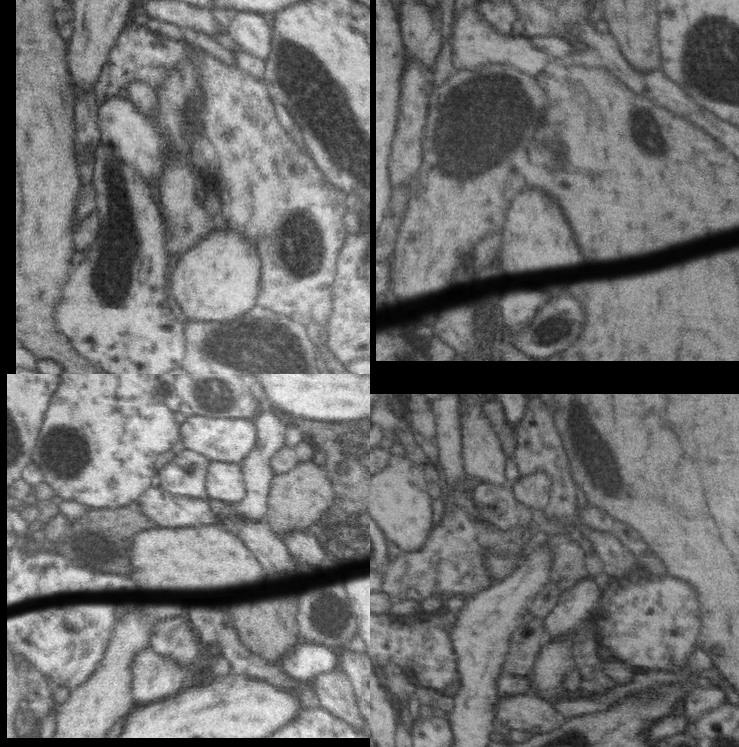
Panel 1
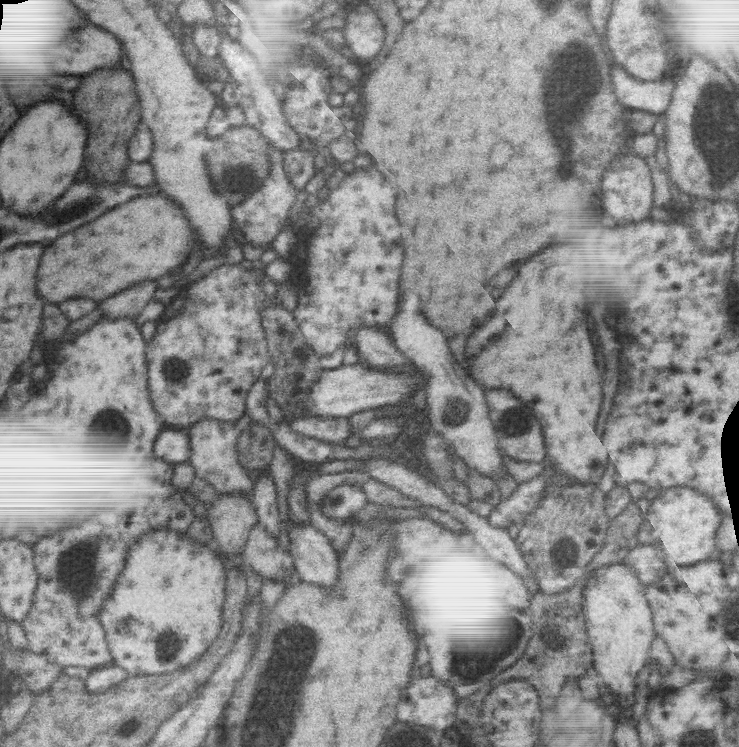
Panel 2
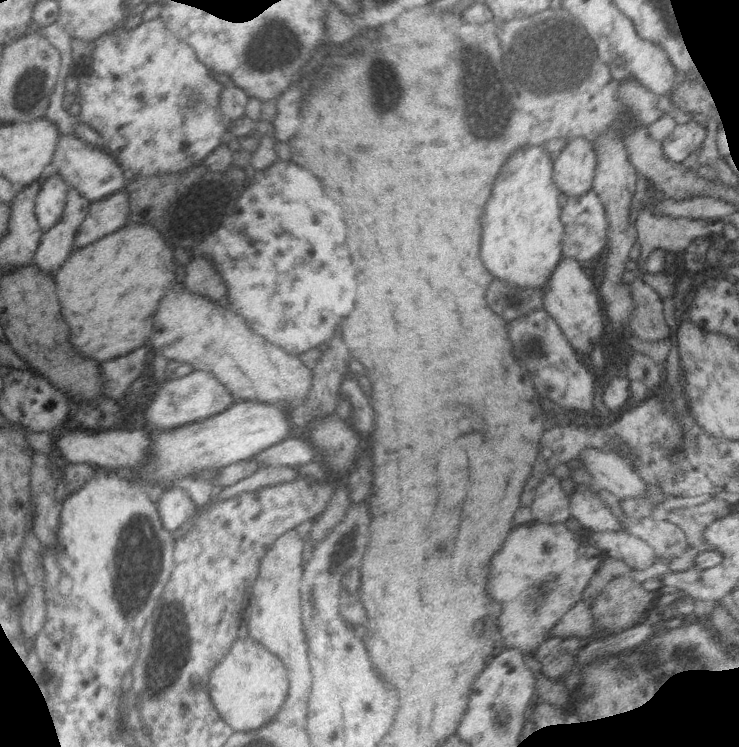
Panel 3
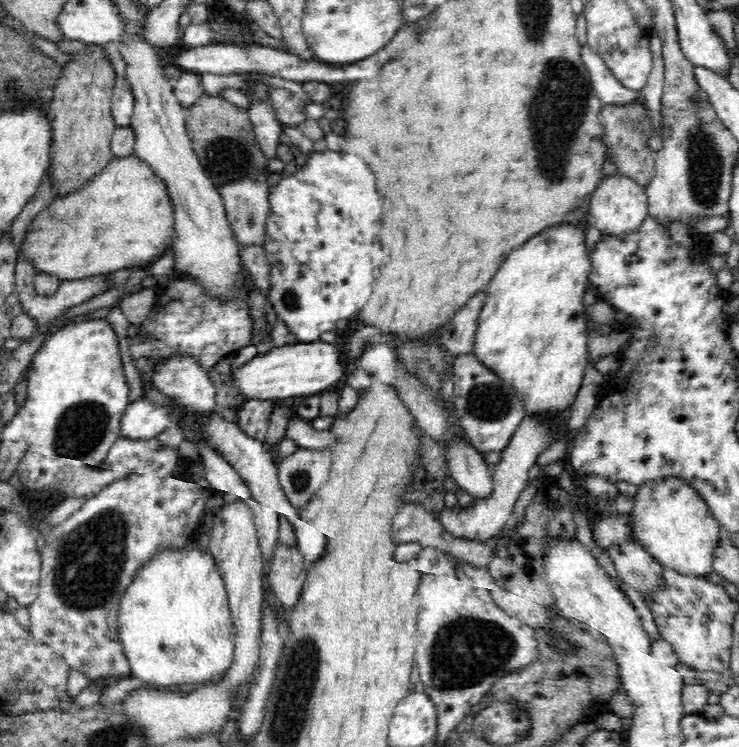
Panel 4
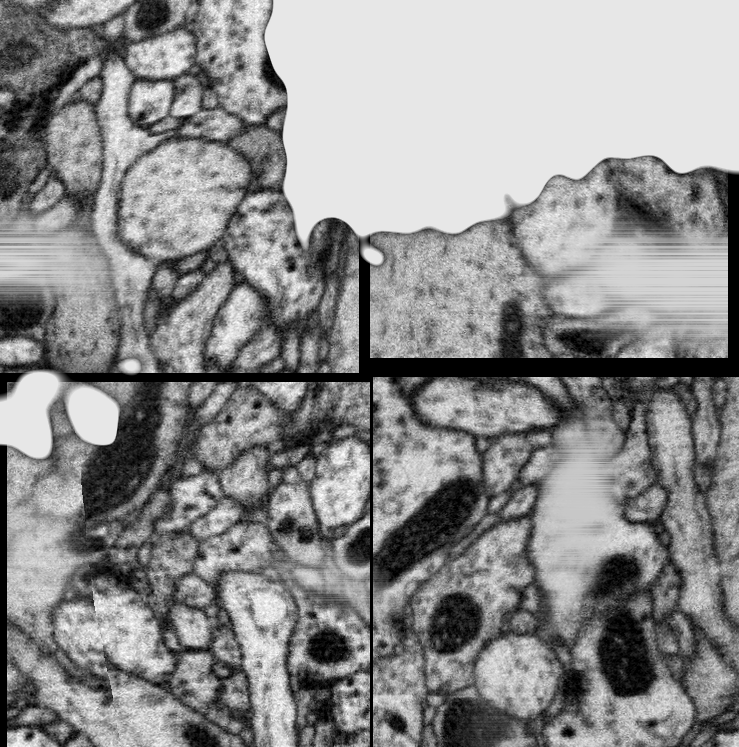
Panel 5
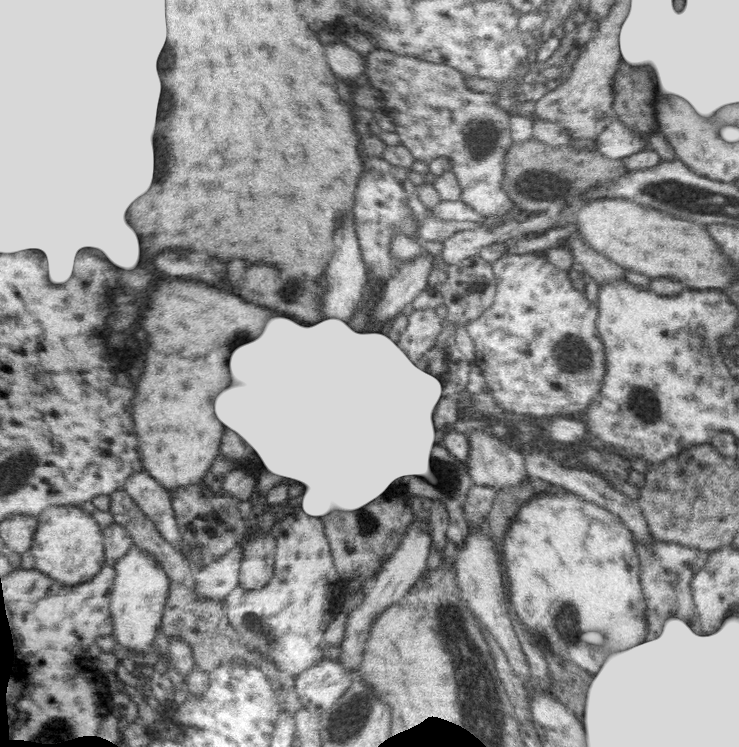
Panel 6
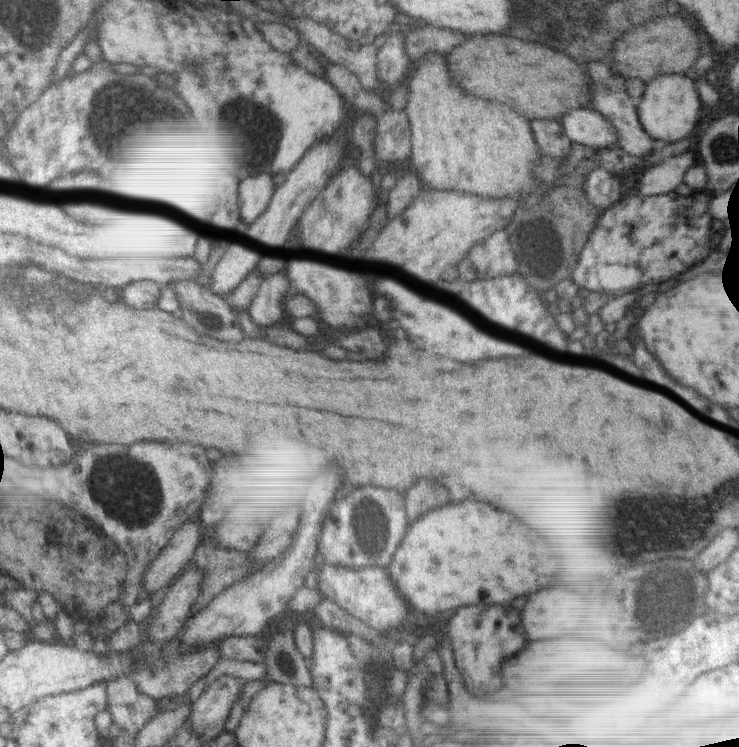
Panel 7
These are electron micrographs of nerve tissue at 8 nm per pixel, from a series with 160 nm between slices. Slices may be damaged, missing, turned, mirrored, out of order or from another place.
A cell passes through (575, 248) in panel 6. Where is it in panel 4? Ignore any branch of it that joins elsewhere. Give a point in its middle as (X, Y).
(43, 311)

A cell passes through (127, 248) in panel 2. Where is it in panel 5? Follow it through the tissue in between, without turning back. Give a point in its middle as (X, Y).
(180, 194)

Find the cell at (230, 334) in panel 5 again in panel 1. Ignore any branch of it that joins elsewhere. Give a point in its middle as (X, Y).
(154, 680)

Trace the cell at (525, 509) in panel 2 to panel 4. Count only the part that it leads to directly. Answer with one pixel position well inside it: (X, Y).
(485, 522)

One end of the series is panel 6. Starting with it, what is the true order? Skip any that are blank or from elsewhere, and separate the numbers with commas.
6, 2, 4, 7, 3, 1, 5

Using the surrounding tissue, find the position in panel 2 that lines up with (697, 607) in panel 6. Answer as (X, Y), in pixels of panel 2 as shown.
(35, 594)

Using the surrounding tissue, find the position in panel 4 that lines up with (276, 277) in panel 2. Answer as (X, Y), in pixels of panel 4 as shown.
(265, 261)

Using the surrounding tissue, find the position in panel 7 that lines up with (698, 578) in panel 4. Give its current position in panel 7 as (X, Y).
(232, 742)

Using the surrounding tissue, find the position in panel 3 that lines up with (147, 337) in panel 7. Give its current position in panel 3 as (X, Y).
(382, 589)

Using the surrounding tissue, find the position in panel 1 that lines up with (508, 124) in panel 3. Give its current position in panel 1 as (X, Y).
(537, 179)

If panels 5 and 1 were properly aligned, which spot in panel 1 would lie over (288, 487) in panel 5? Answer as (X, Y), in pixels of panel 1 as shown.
(448, 497)

